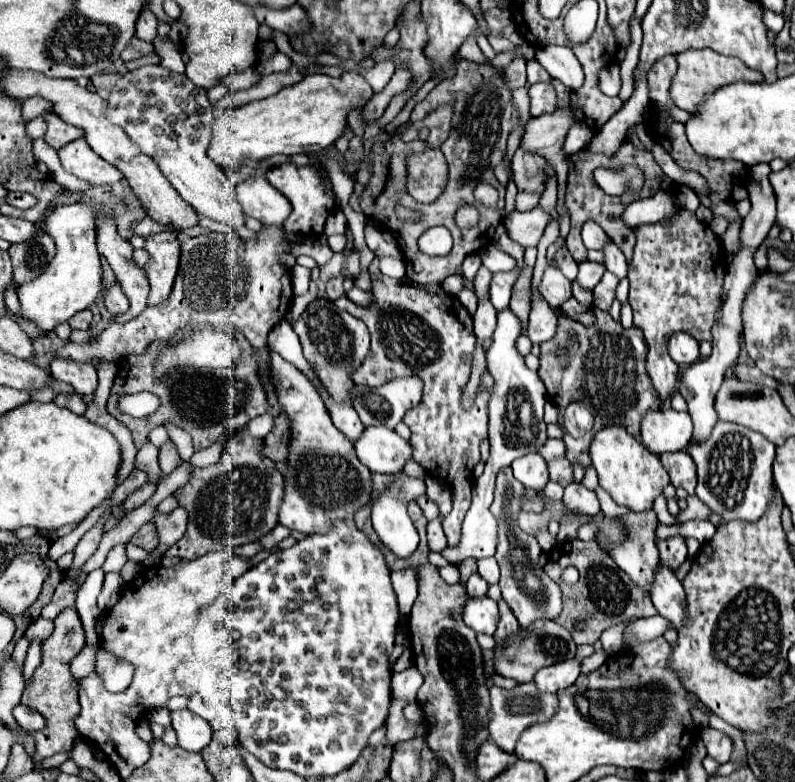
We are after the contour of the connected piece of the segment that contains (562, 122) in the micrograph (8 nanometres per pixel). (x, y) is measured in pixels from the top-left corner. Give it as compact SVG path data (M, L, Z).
M569 104L567 108L555 110L551 114L531 118L527 122L527 128L525 128L525 134L521 140L525 150L541 154L555 166L555 172L561 174L563 184L565 184L565 176L567 176L567 160L565 160L565 154L561 152L561 146L563 146L563 140L565 140L569 128L575 122L577 122L575 108Z

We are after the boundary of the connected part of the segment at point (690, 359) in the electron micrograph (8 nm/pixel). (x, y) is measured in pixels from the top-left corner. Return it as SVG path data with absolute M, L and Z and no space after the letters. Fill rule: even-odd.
M675 332L669 342L669 354L677 364L693 364L699 358L699 342L685 332Z

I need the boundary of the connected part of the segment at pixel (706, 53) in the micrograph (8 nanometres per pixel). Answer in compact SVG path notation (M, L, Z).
M687 50L683 54L677 54L677 62L679 62L679 68L677 68L677 74L673 76L673 84L671 84L671 98L673 102L693 114L697 112L699 104L709 96L713 94L717 88L725 86L725 84L733 84L733 82L763 82L763 74L757 72L757 70L751 70L747 68L739 58L727 58L727 56L721 56L713 50Z

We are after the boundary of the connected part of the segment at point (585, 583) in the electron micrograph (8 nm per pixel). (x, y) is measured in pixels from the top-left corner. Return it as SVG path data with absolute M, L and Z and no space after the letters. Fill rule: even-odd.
M567 540L563 544L557 544L549 552L549 562L545 564L543 570L549 574L551 580L559 582L559 574L561 574L561 570L565 566L575 566L579 570L579 582L575 586L561 586L563 612L555 620L557 620L557 624L565 626L571 632L577 646L594 644L605 628L623 624L623 622L627 622L631 618L649 618L649 616L657 614L651 598L645 592L641 592L629 580L629 576L625 572L621 572L621 568L611 560L609 554L603 554L597 548L597 542L593 542L593 540L589 540L589 542ZM583 614L589 616L587 632L575 632L573 622L583 620Z

